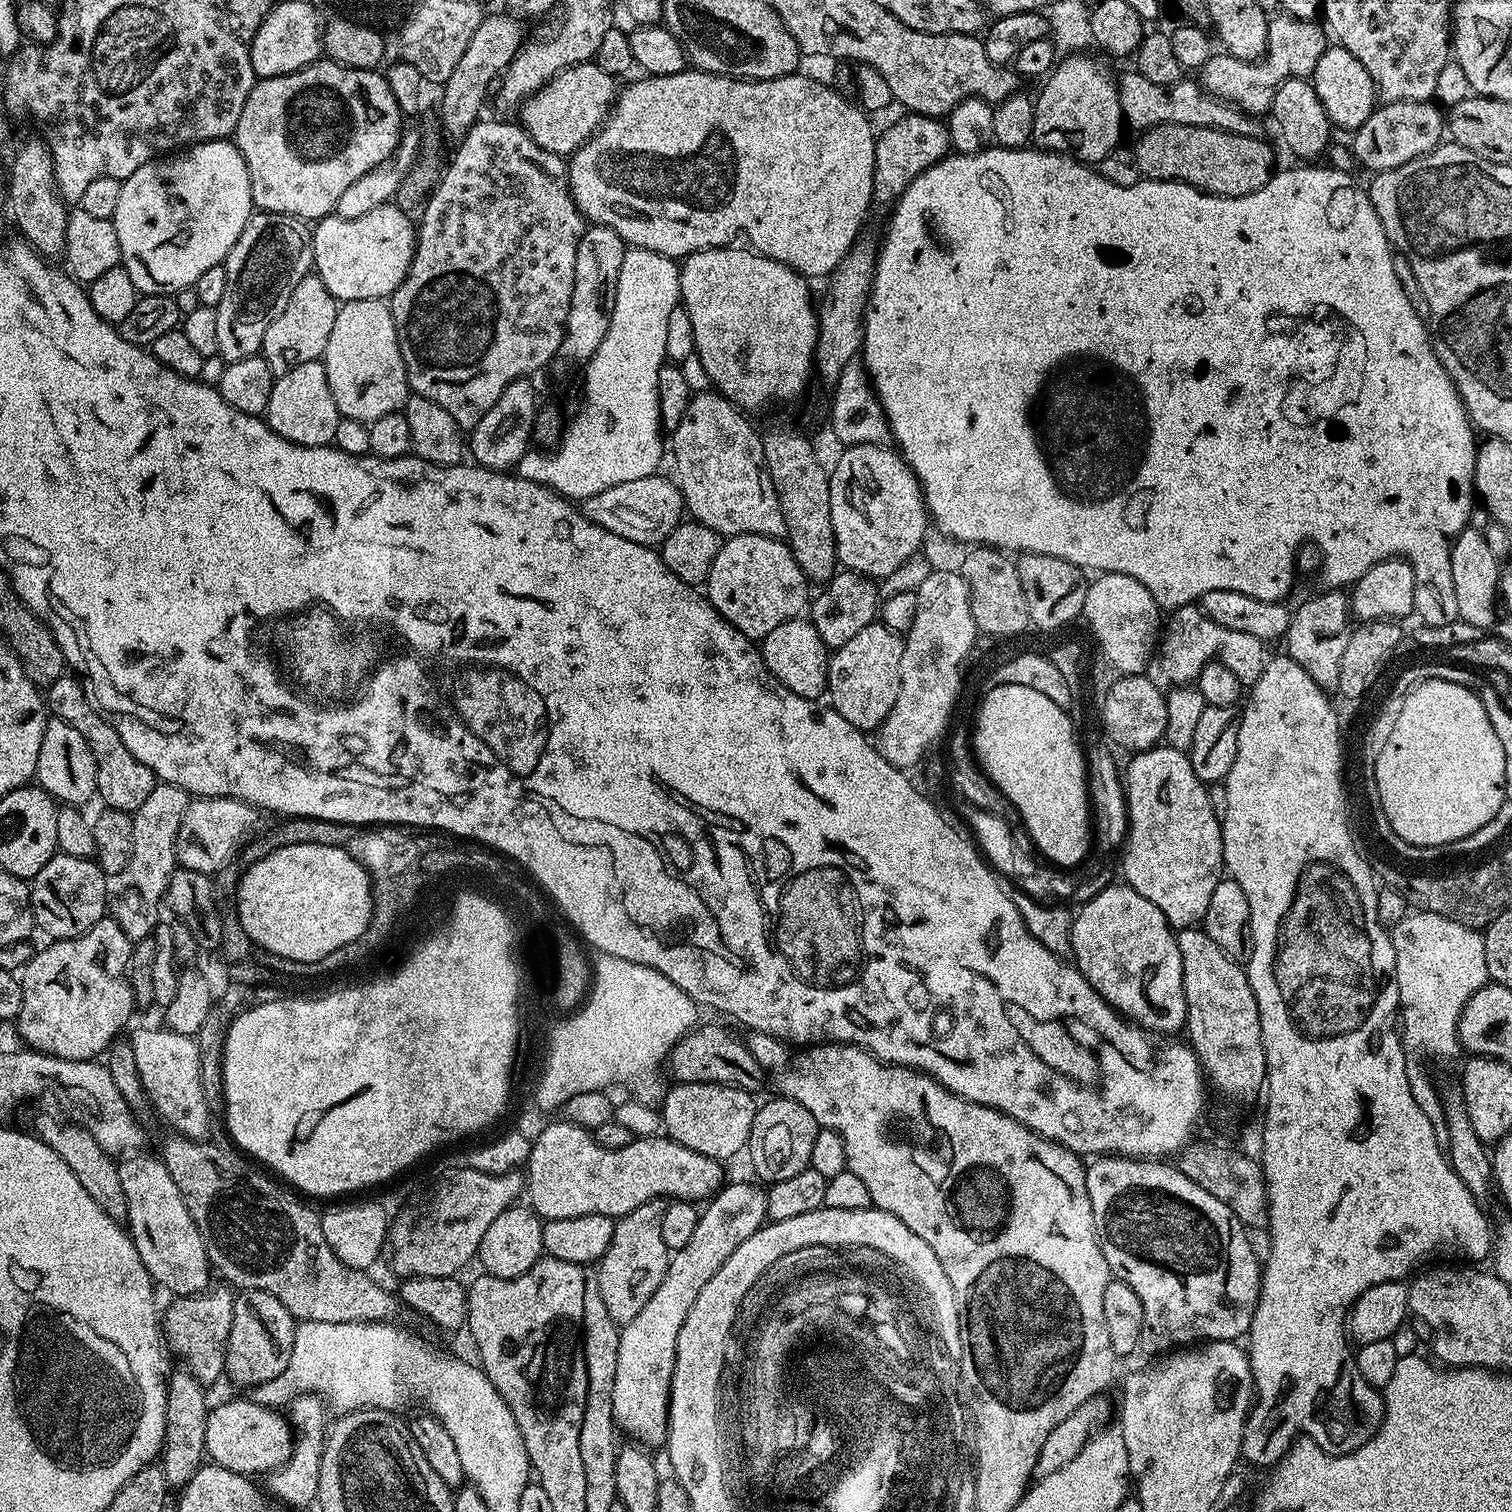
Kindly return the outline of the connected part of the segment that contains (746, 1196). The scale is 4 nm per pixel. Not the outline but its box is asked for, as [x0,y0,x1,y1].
[612,1183,768,1446]

